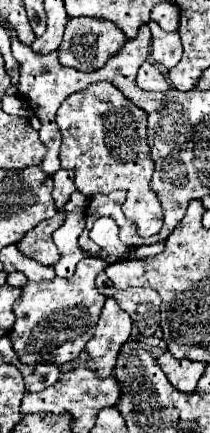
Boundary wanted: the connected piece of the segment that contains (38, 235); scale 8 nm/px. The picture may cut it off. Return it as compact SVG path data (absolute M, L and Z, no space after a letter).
M58 210L54 218L48 218L44 222L40 222L38 226L34 226L16 244L16 248L24 256L28 256L28 258L32 258L32 260L36 260L36 262L40 262L44 266L54 266L60 260L60 252L58 252L58 248L56 248L56 244L52 240L52 232L58 230L64 224L64 220L66 220L66 214L62 210Z

